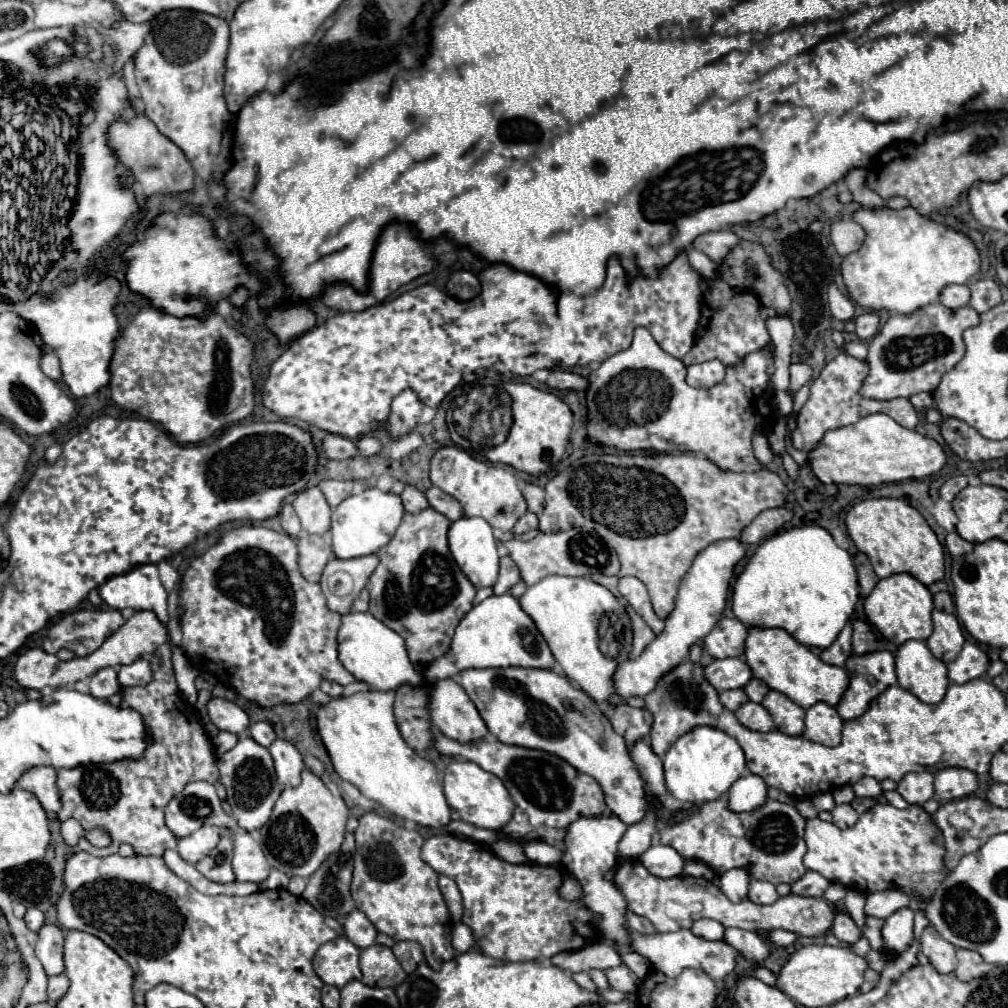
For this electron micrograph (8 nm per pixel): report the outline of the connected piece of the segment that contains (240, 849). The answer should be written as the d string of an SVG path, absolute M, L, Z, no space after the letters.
M240 830L234 834L234 858L232 868L238 882L256 882L260 884L270 874L268 860L264 858L262 846L246 832Z

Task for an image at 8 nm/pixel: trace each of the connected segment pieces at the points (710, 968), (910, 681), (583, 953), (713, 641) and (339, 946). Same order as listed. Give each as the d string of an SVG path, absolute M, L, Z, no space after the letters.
M628 930L628 934L630 934L632 948L638 954L642 954L656 970L660 970L662 974L670 978L680 974L680 970L684 968L698 968L698 970L704 970L712 980L724 980L734 970L736 950L732 950L732 946L728 946L724 940L710 942L710 940L694 936L690 930L678 930L678 932L668 932L668 934L660 934L660 932L636 934L634 930Z
M908 640L896 652L896 676L898 676L898 684L902 688L906 688L908 692L912 692L914 696L918 696L926 704L938 704L944 698L946 688L950 684L946 672L948 672L946 664L940 662L938 658L934 658L934 654L928 650L926 642L922 642L922 640Z
M594 942L582 950L556 954L550 962L568 972L588 972L592 968L606 970L606 968L620 966L622 958L620 958L620 954L616 954L616 950L610 944Z
M720 618L720 624L712 628L712 632L702 640L704 652L714 658L730 658L744 654L744 642L748 636L748 628L736 618Z
M338 936L322 944L314 956L314 972L324 984L342 988L350 980L360 980L362 972L358 968L360 948L348 942L348 938Z

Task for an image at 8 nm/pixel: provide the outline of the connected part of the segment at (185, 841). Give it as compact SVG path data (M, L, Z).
M202 826L194 834L178 840L176 850L186 862L196 864L200 858L208 856L216 848L216 844L220 842L220 834L222 834L222 828L218 826Z

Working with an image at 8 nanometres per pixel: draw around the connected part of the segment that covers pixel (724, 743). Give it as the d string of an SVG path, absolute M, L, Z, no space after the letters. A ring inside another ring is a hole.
M700 726L680 736L670 746L664 758L666 788L670 790L674 798L678 798L680 802L690 802L690 804L718 800L742 776L744 768L746 768L744 752L738 746L738 742L732 736L724 734L722 730L716 730L710 726Z

